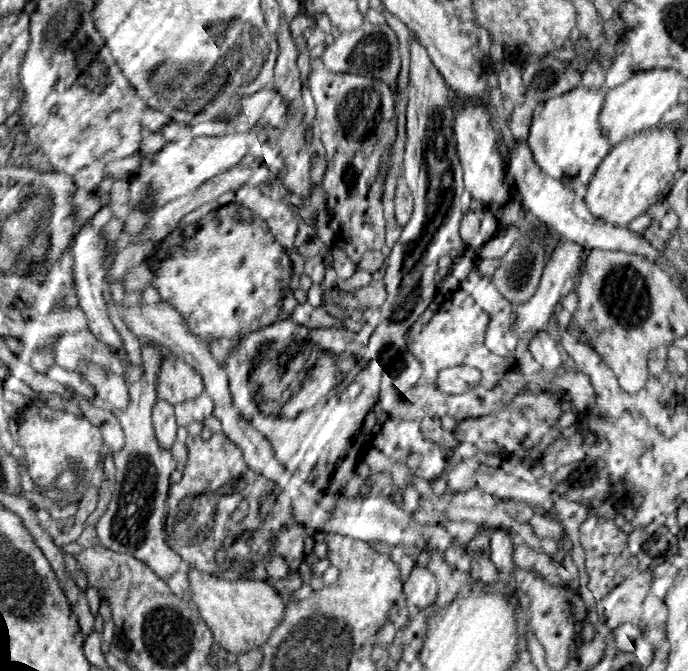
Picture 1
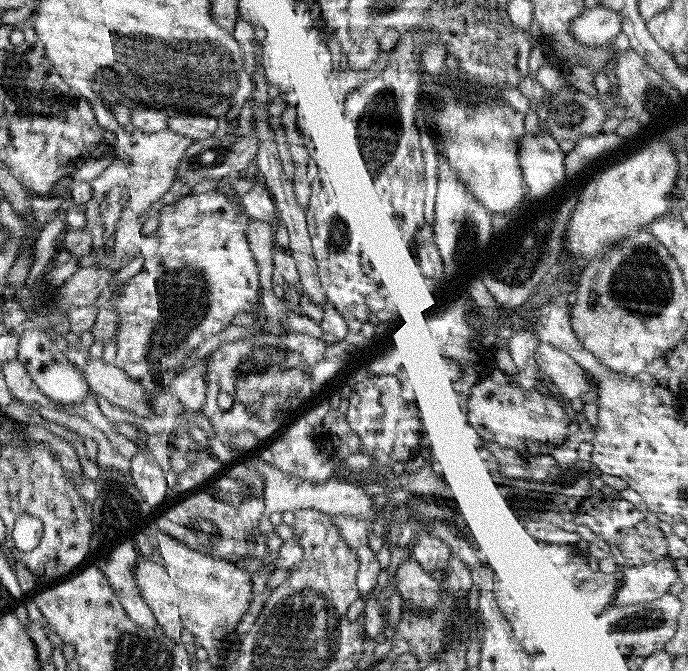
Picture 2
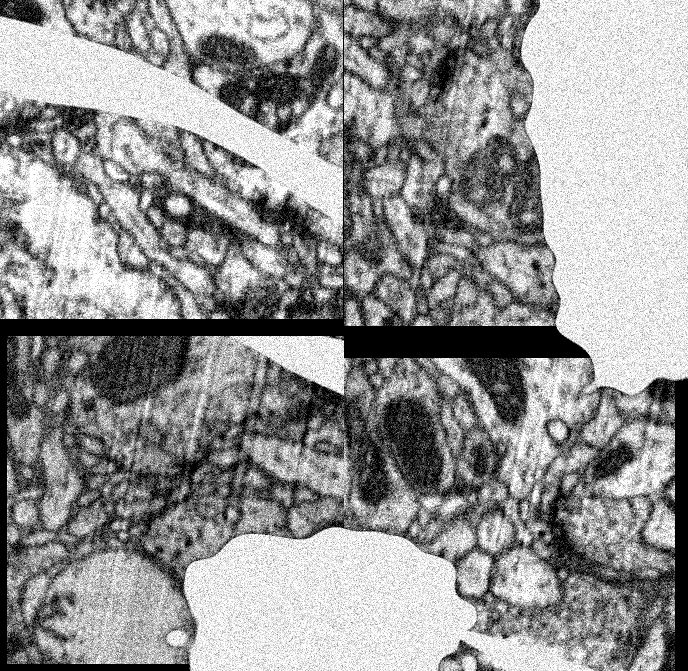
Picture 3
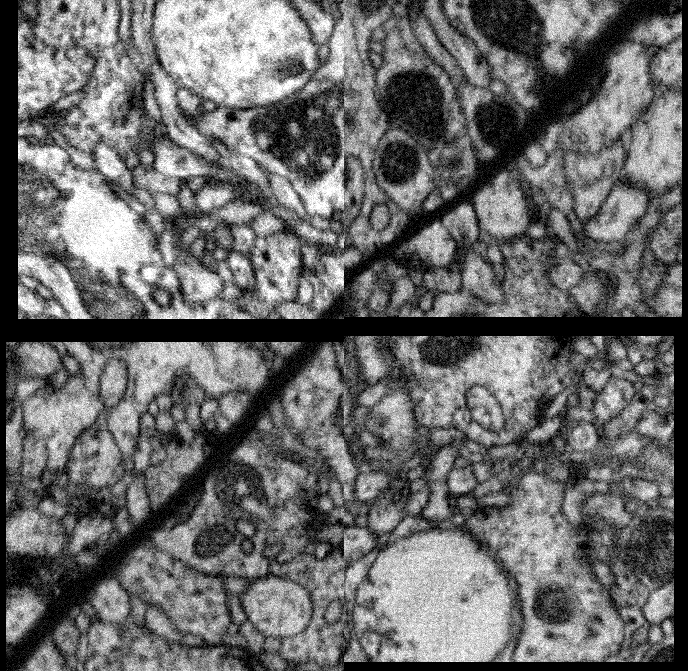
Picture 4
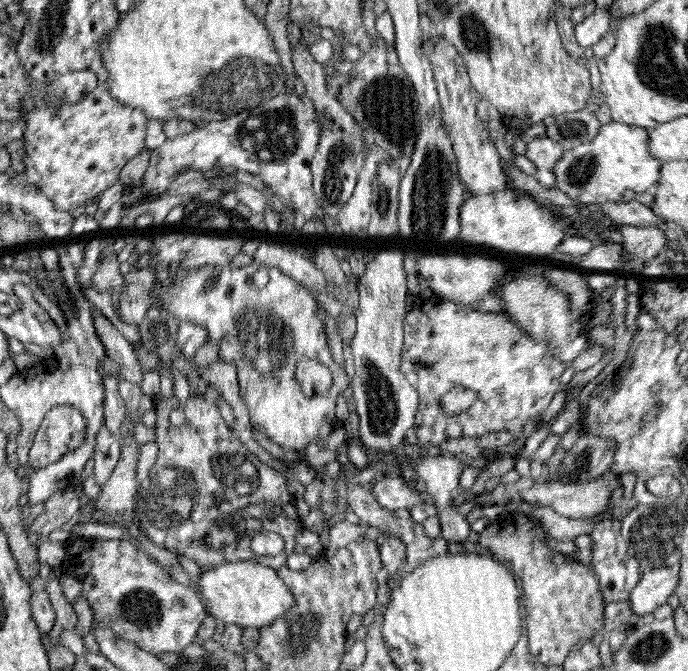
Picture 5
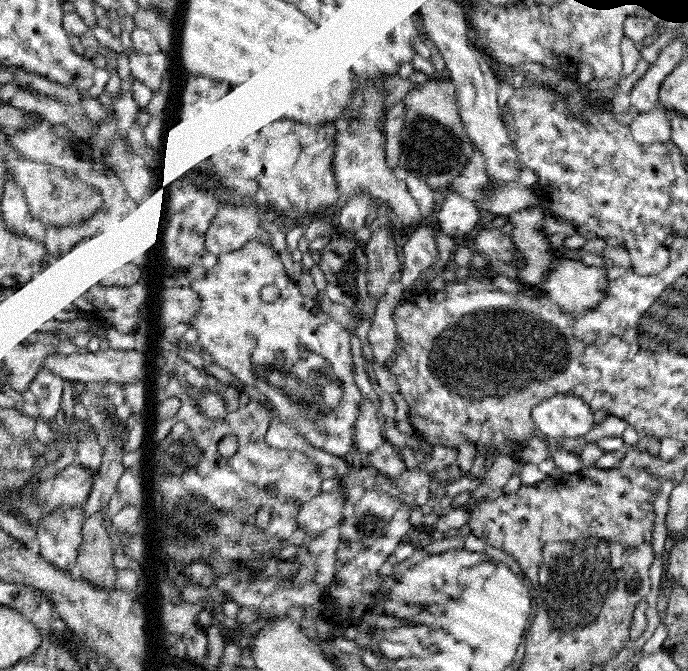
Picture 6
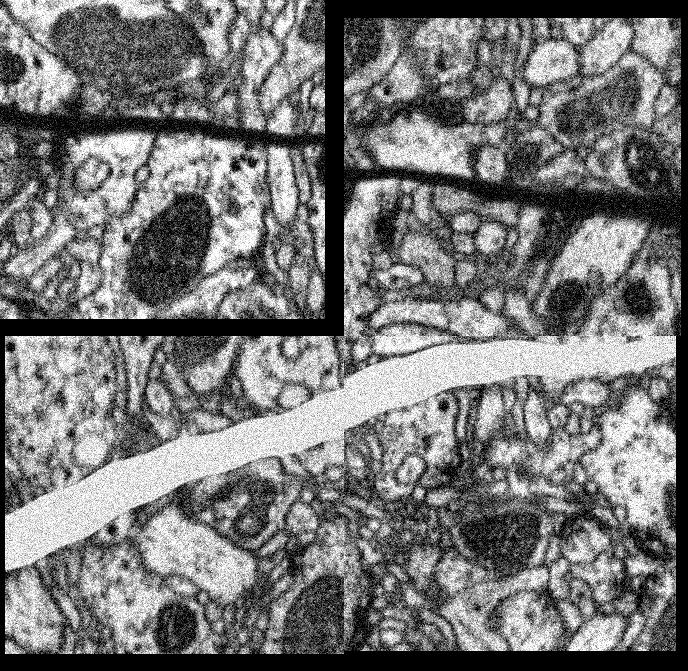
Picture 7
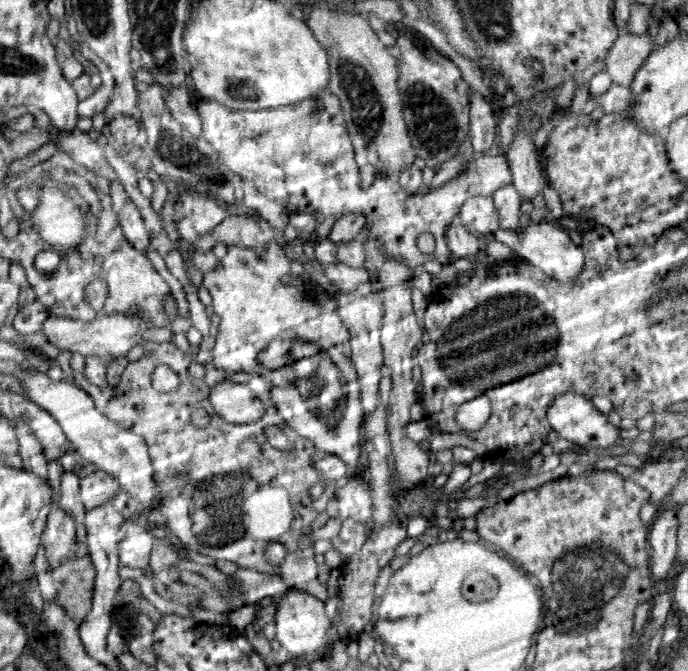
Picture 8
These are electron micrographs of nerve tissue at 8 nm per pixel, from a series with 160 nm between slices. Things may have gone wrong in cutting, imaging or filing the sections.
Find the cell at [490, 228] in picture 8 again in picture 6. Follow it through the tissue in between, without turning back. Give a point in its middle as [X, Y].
[458, 216]

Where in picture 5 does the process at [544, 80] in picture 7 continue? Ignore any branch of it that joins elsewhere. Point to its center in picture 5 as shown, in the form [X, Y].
[589, 32]

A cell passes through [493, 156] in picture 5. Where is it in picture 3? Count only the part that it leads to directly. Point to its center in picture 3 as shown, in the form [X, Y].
[495, 534]

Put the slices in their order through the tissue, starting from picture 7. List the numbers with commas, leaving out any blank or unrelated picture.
7, 2, 1, 5, 4, 3, 8, 6

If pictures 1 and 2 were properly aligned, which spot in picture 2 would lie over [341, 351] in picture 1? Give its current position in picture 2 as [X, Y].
[321, 363]

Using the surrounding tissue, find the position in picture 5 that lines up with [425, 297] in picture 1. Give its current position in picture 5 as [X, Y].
[407, 311]

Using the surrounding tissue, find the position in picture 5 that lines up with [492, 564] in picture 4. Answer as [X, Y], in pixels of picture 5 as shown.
[507, 566]

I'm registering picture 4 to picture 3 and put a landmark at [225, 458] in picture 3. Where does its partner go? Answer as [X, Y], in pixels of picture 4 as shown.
[552, 435]

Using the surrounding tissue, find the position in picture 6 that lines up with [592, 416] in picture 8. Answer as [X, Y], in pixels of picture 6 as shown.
[589, 425]

